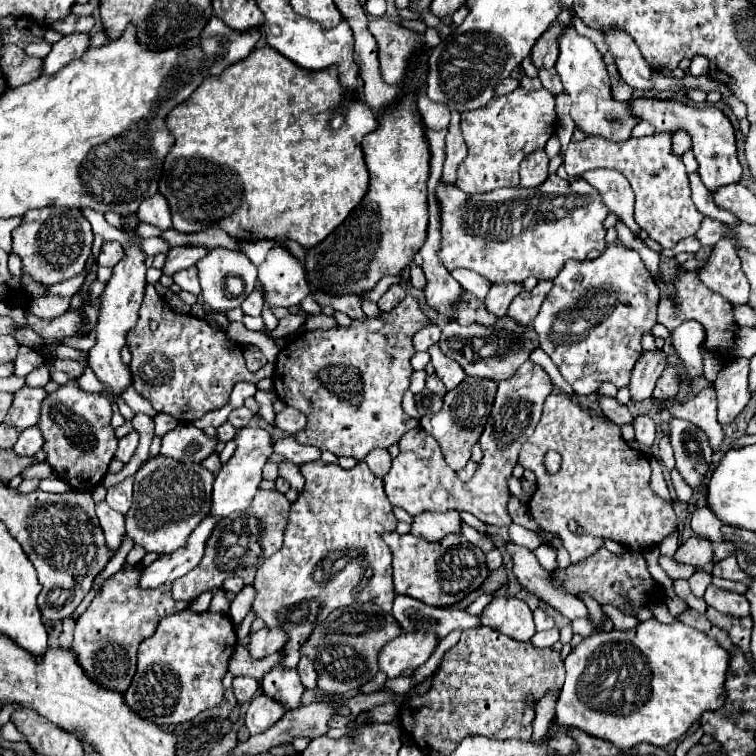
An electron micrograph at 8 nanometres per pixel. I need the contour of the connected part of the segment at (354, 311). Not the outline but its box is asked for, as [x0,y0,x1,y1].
[313,292,365,320]

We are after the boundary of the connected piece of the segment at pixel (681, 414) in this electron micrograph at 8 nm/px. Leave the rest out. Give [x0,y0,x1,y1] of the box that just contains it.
[655,386,723,452]

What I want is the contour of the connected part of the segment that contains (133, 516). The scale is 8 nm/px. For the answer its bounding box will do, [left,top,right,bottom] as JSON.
[125,456,215,554]

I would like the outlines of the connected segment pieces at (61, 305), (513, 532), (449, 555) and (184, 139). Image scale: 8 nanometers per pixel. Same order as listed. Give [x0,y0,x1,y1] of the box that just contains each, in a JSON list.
[[31,296,71,318],[509,524,547,550],[383,534,489,606],[159,46,379,248]]

